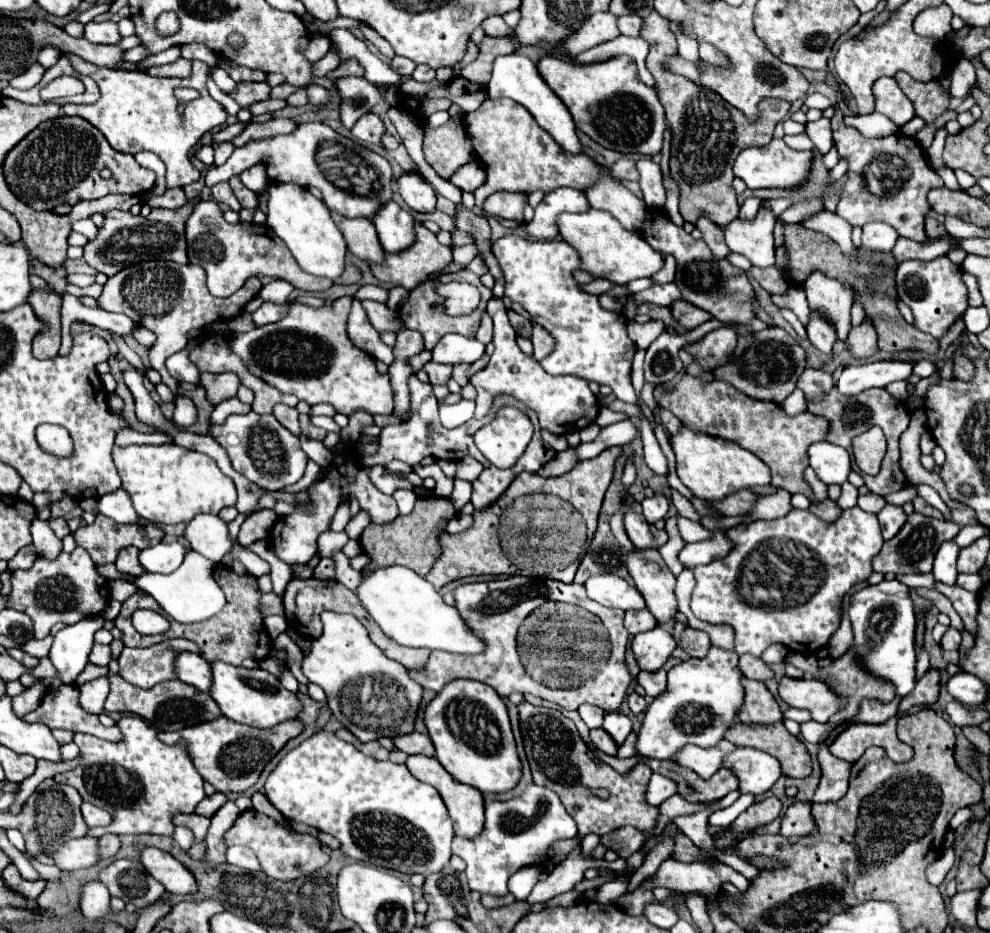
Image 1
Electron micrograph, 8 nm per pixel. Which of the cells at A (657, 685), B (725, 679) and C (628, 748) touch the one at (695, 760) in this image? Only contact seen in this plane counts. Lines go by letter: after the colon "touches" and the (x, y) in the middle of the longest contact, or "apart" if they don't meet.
A: apart
B: touches (697, 745)
C: apart

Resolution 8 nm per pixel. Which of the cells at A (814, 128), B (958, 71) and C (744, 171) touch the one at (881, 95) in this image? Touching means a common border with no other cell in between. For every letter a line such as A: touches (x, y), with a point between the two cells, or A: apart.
A: apart
B: apart
C: apart

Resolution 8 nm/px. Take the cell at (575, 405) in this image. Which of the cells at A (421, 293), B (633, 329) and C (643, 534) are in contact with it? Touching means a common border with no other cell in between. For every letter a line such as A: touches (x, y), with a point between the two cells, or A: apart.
A: touches (487, 302)
B: apart
C: apart

